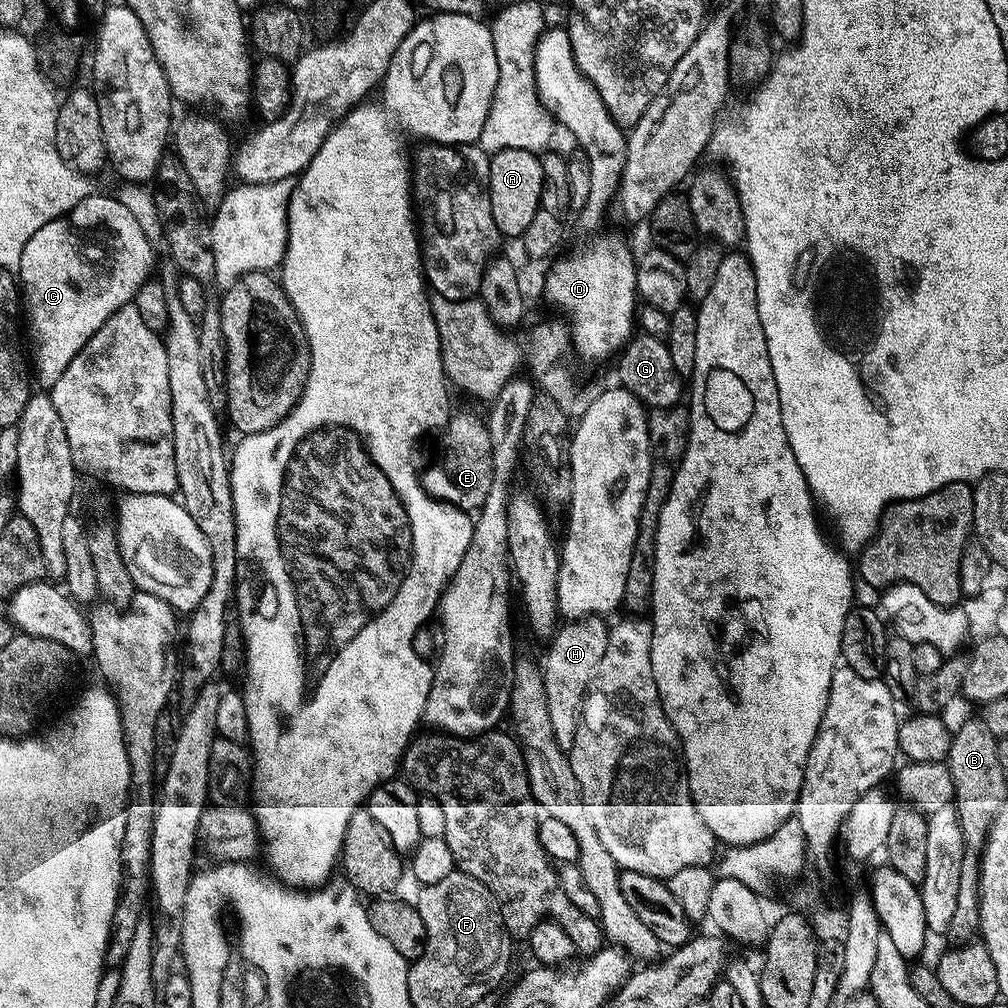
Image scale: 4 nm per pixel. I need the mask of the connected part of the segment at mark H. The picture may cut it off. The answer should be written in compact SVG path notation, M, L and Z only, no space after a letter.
M601 616L581 617L577 621L567 621L555 631L554 637L549 641L550 646L546 652L542 667L544 670L544 686L546 694L546 711L550 714L550 730L554 730L554 738L563 752L571 753L574 734L578 730L580 721L580 708L584 705L584 695L588 692L590 682L598 670L598 662L606 652L609 625Z

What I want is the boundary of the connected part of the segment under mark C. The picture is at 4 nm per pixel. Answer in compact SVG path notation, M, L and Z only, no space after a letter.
M99 194L88 196L82 202L78 202L78 206L74 206L74 210L70 210L65 216L46 222L46 226L42 226L42 230L38 230L38 234L34 234L34 238L30 238L30 242L26 242L26 250L22 250L18 284L22 289L22 306L24 302L24 312L28 315L28 336L32 339L30 364L34 369L35 383L37 380L44 387L41 389L52 389L54 382L58 382L58 378L62 378L62 370L66 370L66 366L70 366L70 362L74 362L74 358L80 353L82 346L86 346L86 342L90 342L90 338L104 325L106 318L110 318L122 306L135 301L136 292L141 284L153 275L157 264L156 252L152 249L152 244L148 241L148 236L144 233L144 228L140 225L139 218L122 201L115 200L112 196L99 196Z

